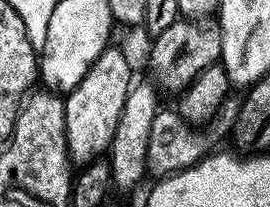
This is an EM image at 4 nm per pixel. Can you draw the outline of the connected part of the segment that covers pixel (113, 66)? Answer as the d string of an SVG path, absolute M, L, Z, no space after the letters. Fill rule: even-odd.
M108 45L93 61L85 77L73 90L66 92L63 108L65 109L65 133L67 134L67 153L76 164L90 163L100 158L110 148L125 97L131 92L131 63L127 55L116 45Z

